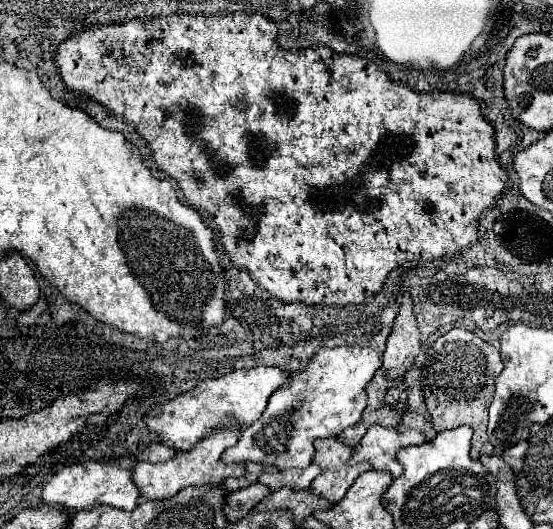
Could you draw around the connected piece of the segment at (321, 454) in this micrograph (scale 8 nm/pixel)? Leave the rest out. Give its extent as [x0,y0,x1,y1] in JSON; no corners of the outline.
[310,438,364,504]

